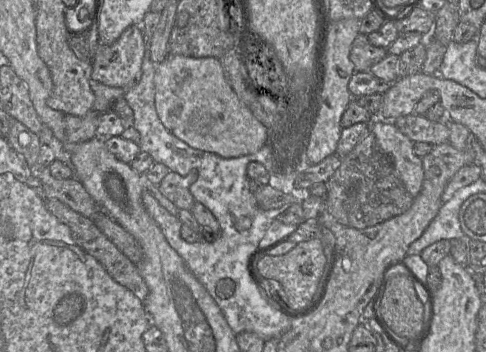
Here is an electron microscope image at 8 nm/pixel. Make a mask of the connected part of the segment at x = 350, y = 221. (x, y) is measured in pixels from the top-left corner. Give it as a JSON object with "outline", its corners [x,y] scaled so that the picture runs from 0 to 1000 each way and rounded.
{"outline":[[[763,372],[704,449],[702,469],[673,514],[671,597],[714,645],[749,651],[780,636],[837,599],[850,565],[817,500],[807,449],[782,420]]]}

